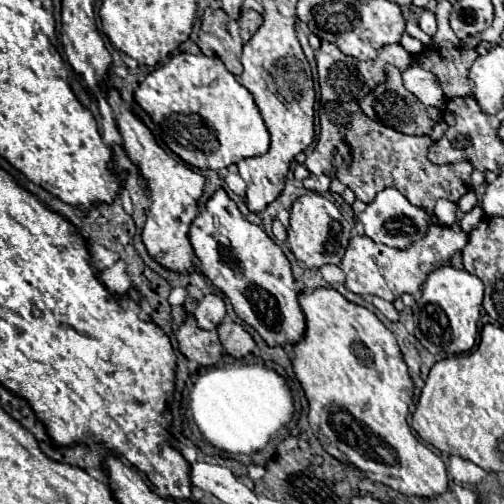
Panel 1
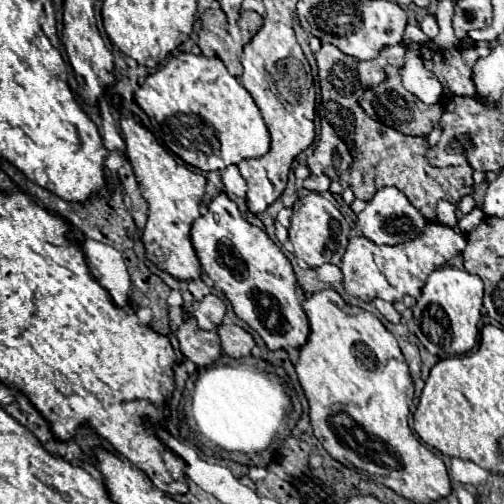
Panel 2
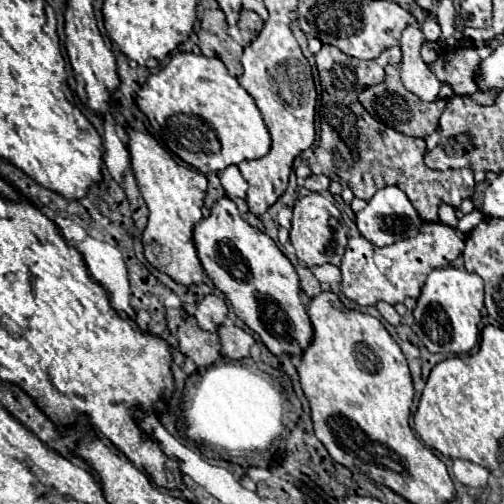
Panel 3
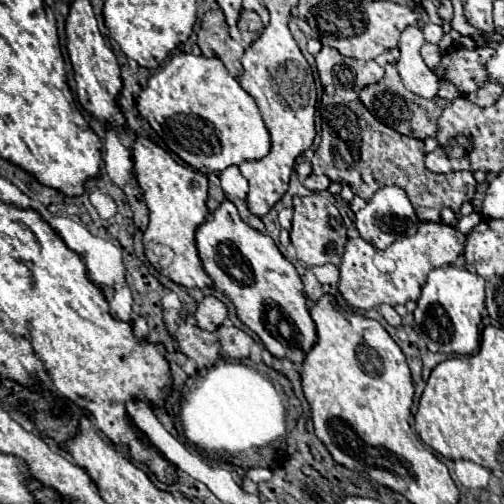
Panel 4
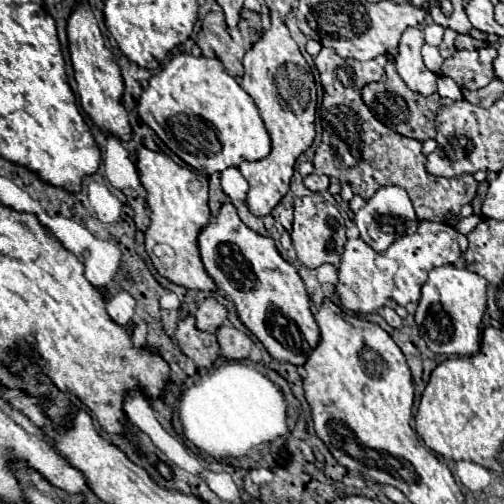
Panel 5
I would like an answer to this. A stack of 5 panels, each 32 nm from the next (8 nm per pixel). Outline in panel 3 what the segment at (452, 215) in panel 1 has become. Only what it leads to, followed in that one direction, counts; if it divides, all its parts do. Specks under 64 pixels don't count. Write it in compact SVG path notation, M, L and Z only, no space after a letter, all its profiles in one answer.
M442 204L442 206L440 206L440 210L438 210L438 216L440 216L440 222L442 222L442 224L456 228L458 218L456 218L456 212L454 212L454 208L452 208L452 206Z

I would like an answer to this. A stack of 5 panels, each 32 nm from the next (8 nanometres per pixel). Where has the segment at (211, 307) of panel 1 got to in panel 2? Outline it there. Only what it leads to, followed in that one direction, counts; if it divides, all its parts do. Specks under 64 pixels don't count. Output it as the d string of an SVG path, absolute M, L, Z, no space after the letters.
M208 294L208 296L204 296L204 300L198 304L194 316L196 316L198 326L200 326L202 330L214 332L214 330L222 324L222 318L226 316L226 304L222 302L222 298L218 298L218 296L214 296L214 294Z

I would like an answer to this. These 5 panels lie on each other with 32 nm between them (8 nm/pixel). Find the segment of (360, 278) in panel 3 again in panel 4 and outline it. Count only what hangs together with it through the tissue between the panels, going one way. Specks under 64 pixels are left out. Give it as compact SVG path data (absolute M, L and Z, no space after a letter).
M422 222L414 236L396 240L386 250L376 250L362 238L350 238L346 242L338 290L350 308L372 310L380 304L406 304L408 300L420 298L420 288L432 268L448 266L462 254L456 228L444 222Z

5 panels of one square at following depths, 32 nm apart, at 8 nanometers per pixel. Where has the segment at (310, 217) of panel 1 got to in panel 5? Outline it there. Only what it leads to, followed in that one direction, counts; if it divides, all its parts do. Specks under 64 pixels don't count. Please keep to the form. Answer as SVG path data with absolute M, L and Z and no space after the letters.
M310 174L304 178L304 186L308 190L312 190L314 194L298 198L294 202L294 228L292 228L292 242L298 254L298 260L302 260L308 268L318 268L322 264L334 264L338 266L340 262L340 254L346 242L346 226L344 226L344 218L338 212L336 206L332 206L328 200L324 200L318 192L326 190L330 184L328 176L318 176L318 174Z

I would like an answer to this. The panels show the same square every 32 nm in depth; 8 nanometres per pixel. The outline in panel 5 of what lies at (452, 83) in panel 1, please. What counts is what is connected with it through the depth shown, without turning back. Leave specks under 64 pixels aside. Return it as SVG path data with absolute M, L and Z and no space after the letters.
M488 45L482 50L458 50L452 58L444 60L442 74L456 80L460 88L478 90L494 78L496 50Z

